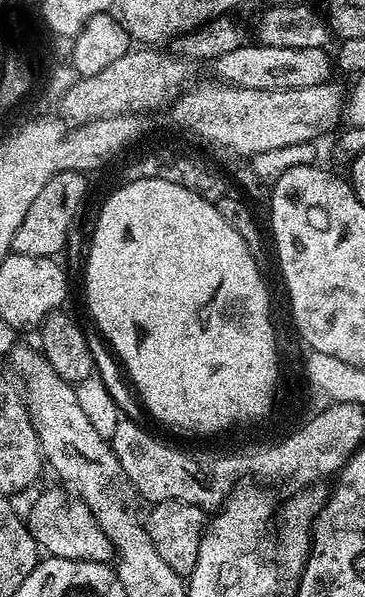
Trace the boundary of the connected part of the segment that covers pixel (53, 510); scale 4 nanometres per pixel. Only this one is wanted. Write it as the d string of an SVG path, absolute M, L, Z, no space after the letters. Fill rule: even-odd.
M66 488L46 490L30 506L28 525L30 534L38 541L39 547L51 558L84 560L85 562L109 563L114 558L114 546L98 527L93 512L77 494Z

